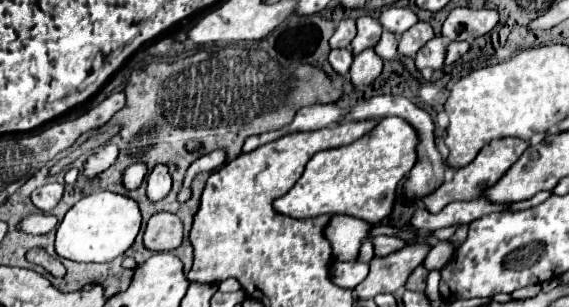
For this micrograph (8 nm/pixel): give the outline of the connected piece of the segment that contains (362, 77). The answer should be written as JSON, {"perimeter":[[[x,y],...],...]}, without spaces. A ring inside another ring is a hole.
{"perimeter":[[[373,48],[357,54],[353,64],[351,64],[351,72],[349,72],[349,78],[351,78],[353,86],[373,84],[375,78],[381,74],[381,66],[383,66],[383,60],[375,54]]]}

